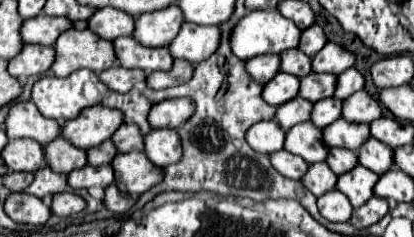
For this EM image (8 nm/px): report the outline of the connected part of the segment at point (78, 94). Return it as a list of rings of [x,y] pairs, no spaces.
[[[81,69],[77,73],[71,73],[69,77],[53,77],[53,75],[47,75],[43,77],[41,81],[37,81],[33,85],[33,93],[31,93],[31,101],[37,105],[37,109],[41,109],[41,113],[49,119],[55,119],[55,121],[71,121],[75,117],[81,115],[83,109],[87,107],[93,107],[93,105],[99,105],[103,95],[105,95],[107,87],[101,85],[99,77],[89,71],[89,69]]]

